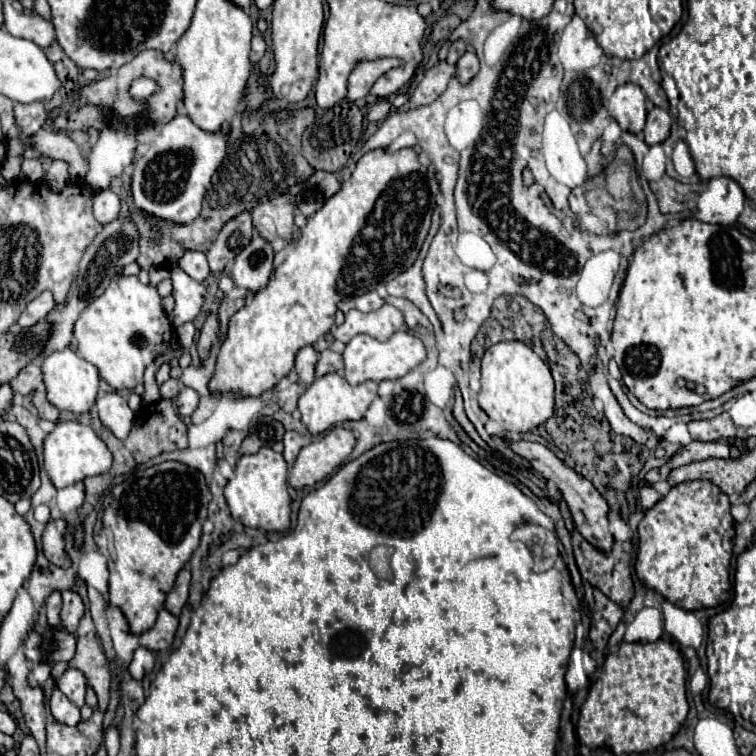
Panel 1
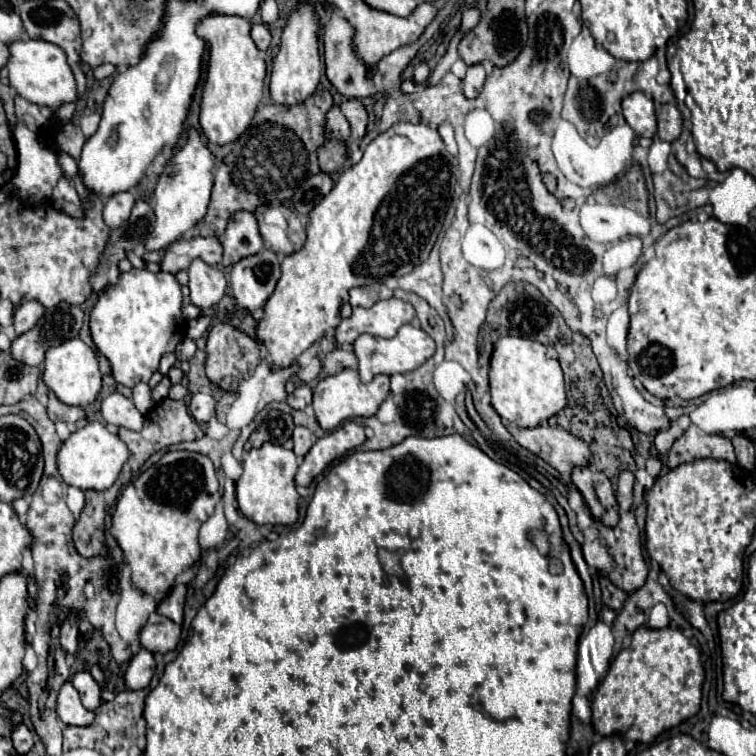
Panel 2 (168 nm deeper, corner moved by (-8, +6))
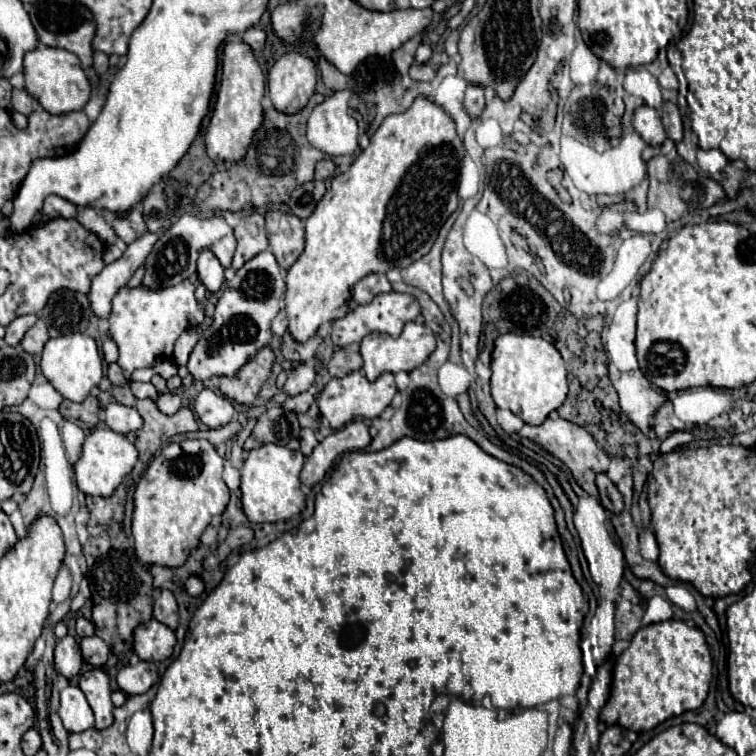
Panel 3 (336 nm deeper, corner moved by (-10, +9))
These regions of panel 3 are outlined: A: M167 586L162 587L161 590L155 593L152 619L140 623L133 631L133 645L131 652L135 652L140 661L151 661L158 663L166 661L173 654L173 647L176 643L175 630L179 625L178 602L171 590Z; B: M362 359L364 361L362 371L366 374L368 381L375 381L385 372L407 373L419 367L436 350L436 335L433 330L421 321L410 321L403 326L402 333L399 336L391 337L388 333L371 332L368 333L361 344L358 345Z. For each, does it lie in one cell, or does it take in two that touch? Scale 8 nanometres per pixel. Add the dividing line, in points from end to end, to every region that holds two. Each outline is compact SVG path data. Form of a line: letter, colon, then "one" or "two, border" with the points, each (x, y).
A: two, border (152, 618), (156, 618), (173, 632)
B: one

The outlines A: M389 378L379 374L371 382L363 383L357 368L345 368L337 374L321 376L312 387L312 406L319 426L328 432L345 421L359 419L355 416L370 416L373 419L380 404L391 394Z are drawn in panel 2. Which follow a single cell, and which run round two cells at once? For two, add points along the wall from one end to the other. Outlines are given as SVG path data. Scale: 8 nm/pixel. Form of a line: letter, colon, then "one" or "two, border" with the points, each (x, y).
A: one

